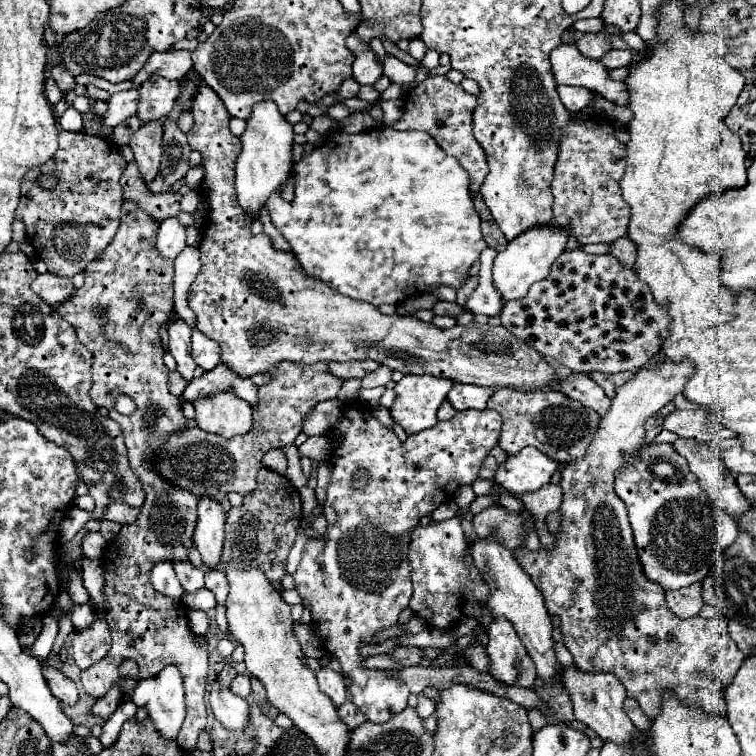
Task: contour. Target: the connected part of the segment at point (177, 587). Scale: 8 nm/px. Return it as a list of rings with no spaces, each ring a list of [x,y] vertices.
[[[161,561],[161,563],[153,565],[151,583],[159,593],[163,593],[167,597],[173,597],[173,599],[181,599],[181,595],[185,593],[177,575],[175,575],[175,569],[173,569],[171,561]]]

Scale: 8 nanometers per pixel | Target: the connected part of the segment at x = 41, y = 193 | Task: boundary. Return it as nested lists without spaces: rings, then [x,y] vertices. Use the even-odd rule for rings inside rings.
[[[59,133],[59,149],[55,151],[53,159],[49,159],[45,165],[29,171],[21,185],[21,199],[19,207],[15,211],[15,217],[25,223],[27,237],[31,245],[35,247],[35,253],[41,261],[47,263],[47,271],[61,277],[73,277],[81,271],[85,271],[87,263],[95,261],[101,251],[109,245],[109,241],[115,237],[119,227],[119,213],[123,205],[121,195],[121,173],[125,171],[127,161],[121,157],[119,149],[109,143],[107,139],[93,137],[87,133]],[[39,175],[55,175],[57,185],[53,189],[45,189],[39,183]]]

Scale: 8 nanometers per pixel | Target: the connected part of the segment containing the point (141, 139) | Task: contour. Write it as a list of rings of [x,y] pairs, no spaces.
[[[161,121],[147,123],[133,133],[133,139],[129,143],[145,183],[151,183],[157,177],[159,163],[161,163],[161,135],[163,135]]]

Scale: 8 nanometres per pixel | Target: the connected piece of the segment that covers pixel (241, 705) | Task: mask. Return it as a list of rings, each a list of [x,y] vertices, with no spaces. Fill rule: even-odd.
[[[213,683],[211,693],[209,693],[209,703],[211,703],[215,719],[227,731],[243,733],[249,727],[251,713],[249,713],[247,699],[233,695],[229,689],[221,689],[217,687],[217,683]]]

